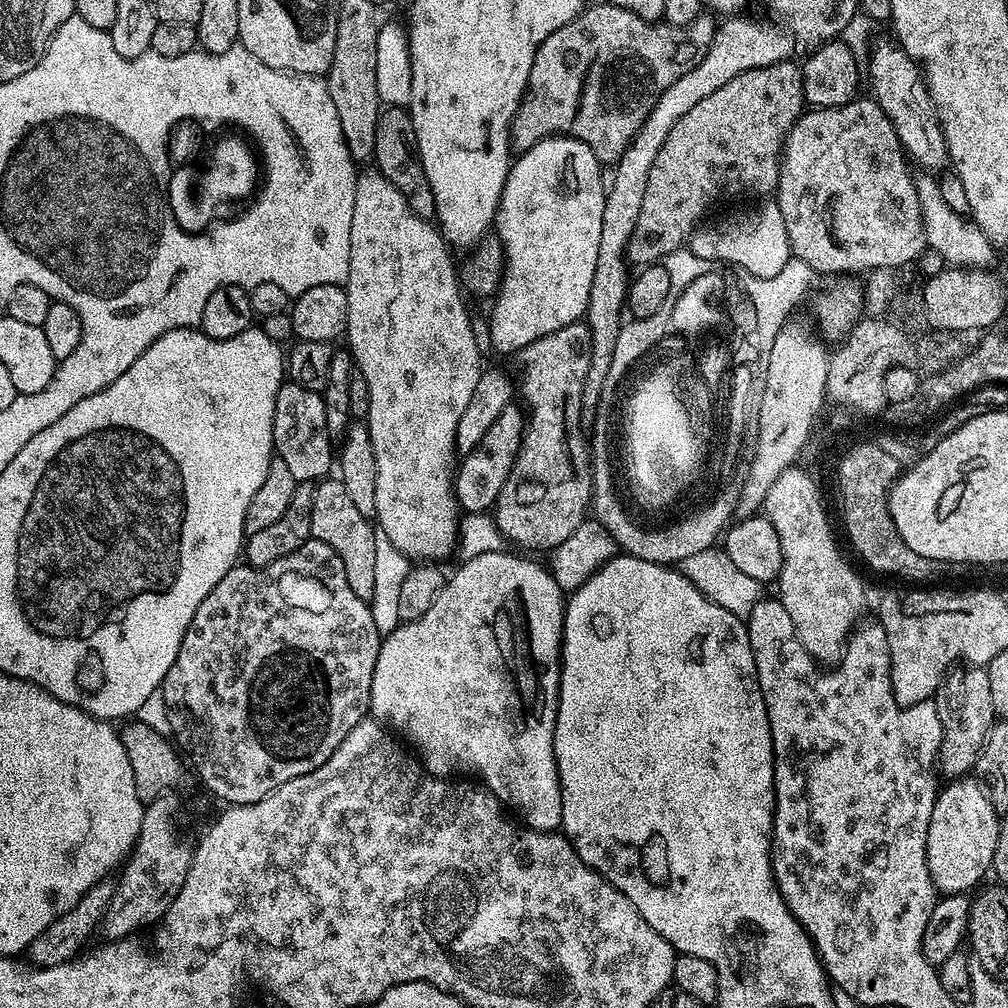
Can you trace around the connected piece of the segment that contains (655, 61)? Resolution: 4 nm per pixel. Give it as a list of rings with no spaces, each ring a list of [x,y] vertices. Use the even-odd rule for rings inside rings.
[[[610,2],[585,7],[579,16],[554,30],[554,34],[536,48],[528,88],[512,119],[513,149],[521,153],[547,136],[573,136],[594,150],[601,165],[615,165],[646,122],[658,98],[662,98],[664,91],[674,86],[682,74],[700,63],[710,50],[714,23],[713,17],[707,15],[701,14],[692,23],[679,28],[673,24],[643,20],[638,14],[630,14],[630,10],[622,10],[622,6]]]

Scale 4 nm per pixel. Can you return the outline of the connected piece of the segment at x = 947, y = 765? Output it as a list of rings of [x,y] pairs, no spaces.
[[[956,666],[944,677],[943,684],[936,692],[934,703],[938,710],[938,718],[944,727],[944,737],[940,747],[940,759],[938,768],[941,773],[944,772],[948,778],[964,778],[975,769],[976,759],[982,750],[982,746],[988,737],[988,731],[992,729],[996,711],[994,702],[990,702],[990,678],[988,669],[984,666]]]

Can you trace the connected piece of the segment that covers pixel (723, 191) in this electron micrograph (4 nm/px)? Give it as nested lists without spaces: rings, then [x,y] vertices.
[[[779,60],[770,66],[746,70],[730,78],[724,86],[718,86],[714,94],[702,98],[696,106],[686,110],[678,122],[674,122],[658,154],[654,154],[654,162],[646,178],[646,196],[642,198],[642,210],[638,210],[638,222],[628,243],[627,257],[633,265],[647,266],[660,262],[671,251],[685,247],[686,241],[705,219],[704,211],[715,200],[740,196],[743,192],[757,192],[760,196],[767,192],[768,195],[775,193],[776,183],[780,180],[784,139],[796,119],[806,111],[800,70],[801,65],[792,60]]]

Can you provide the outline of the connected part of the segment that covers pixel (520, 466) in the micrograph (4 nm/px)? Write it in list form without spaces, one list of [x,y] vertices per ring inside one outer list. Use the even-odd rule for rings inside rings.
[[[564,396],[557,404],[536,404],[532,412],[537,420],[529,419],[526,424],[524,443],[512,467],[512,473],[506,478],[502,490],[494,505],[494,519],[497,529],[508,544],[517,544],[520,548],[545,548],[551,550],[565,542],[574,534],[580,523],[586,519],[592,502],[592,462],[590,444],[579,436],[580,428],[576,419],[582,413],[579,399],[571,400]]]

